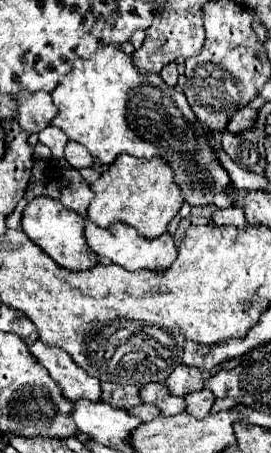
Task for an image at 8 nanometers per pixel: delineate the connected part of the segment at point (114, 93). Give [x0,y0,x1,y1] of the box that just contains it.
[52,47,232,207]

